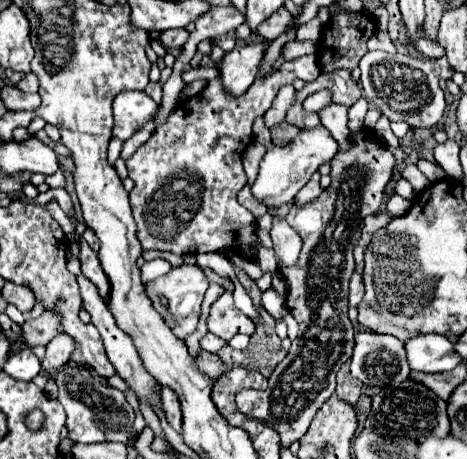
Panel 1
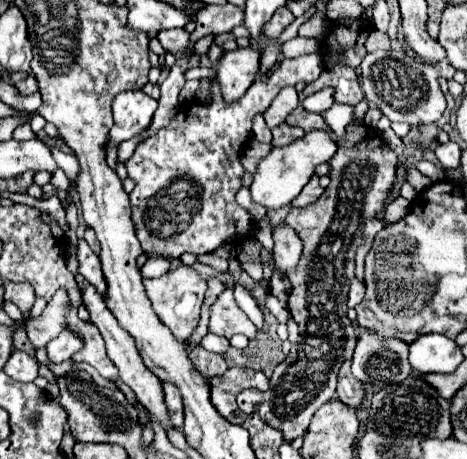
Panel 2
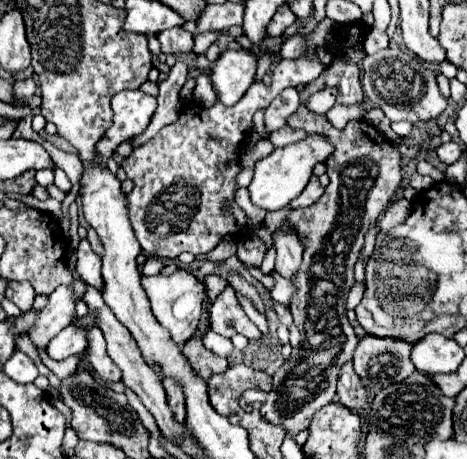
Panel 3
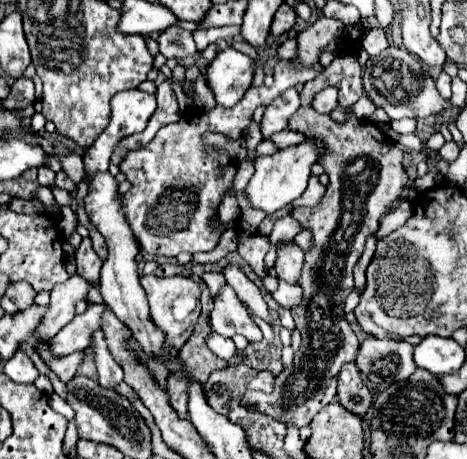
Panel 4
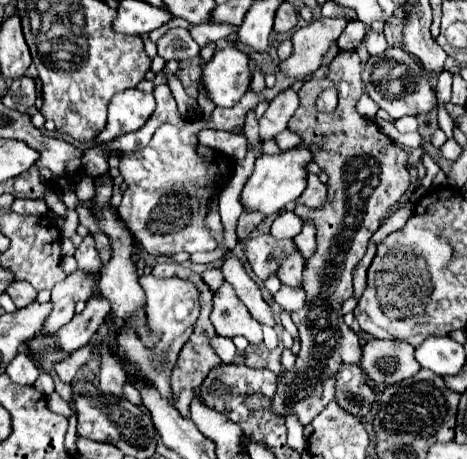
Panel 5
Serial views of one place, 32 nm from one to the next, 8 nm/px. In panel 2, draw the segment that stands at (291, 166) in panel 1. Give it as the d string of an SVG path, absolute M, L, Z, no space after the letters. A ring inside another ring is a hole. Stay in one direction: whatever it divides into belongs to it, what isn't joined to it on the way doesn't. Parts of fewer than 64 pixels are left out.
M257 114L253 119L252 134L260 142L271 144L271 130L266 126L263 114ZM308 132L304 134L304 138L282 146L282 148L272 148L272 152L260 160L256 174L254 174L254 182L250 184L250 192L252 192L252 200L268 210L276 210L276 208L284 208L288 206L300 192L302 188L308 184L310 176L314 174L314 168L322 162L328 162L336 152L336 144L330 140L330 136L326 132Z

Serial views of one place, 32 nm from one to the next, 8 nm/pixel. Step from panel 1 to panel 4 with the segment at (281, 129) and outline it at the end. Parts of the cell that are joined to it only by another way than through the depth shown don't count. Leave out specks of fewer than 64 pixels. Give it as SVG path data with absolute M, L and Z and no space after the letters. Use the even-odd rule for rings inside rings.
M282 130L280 134L276 134L276 136L272 136L272 140L274 140L274 144L276 146L292 146L292 144L300 144L302 140L304 140L304 134L298 134L298 132L292 132L292 130Z

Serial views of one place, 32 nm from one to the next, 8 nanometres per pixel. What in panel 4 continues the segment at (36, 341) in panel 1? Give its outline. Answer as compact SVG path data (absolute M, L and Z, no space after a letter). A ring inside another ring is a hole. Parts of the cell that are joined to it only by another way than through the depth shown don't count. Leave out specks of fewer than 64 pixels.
M78 272L72 274L70 280L66 280L64 284L56 284L56 288L52 290L52 296L50 296L50 310L42 318L40 326L36 328L34 338L50 340L52 336L56 336L56 332L60 328L64 328L76 316L74 306L78 300L88 298L90 288L92 288L92 284L88 280L84 280Z

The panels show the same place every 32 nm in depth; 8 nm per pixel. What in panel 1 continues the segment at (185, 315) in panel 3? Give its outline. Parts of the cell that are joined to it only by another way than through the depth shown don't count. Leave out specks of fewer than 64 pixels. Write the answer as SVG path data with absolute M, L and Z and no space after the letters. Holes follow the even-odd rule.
M186 264L172 268L168 274L146 284L146 292L152 298L156 312L160 312L164 322L172 328L174 336L180 340L188 338L196 330L198 318L200 318L200 304L204 300L206 290L208 290L208 280L202 274L202 270L198 266L186 266ZM162 298L166 298L168 304L162 304Z

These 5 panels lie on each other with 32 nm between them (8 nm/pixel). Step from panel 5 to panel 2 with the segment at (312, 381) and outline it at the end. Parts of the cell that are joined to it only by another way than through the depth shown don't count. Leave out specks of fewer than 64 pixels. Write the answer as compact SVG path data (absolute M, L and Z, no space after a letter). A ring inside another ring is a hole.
M336 64L330 70L324 70L318 80L310 82L298 94L300 106L286 118L290 126L298 126L306 132L328 132L338 146L336 154L328 162L332 166L328 172L330 186L314 204L292 208L286 216L286 224L292 226L304 242L300 264L288 274L288 280L292 282L288 310L300 326L300 342L292 346L288 358L274 370L270 390L244 390L238 396L242 412L256 412L264 422L282 430L284 440L294 440L308 430L314 412L334 398L340 366L346 360L352 360L356 334L346 316L346 300L348 288L354 280L356 250L362 244L366 222L370 218L378 218L378 214L386 208L388 196L398 180L398 156L374 128L354 122L346 126L346 134L340 138L328 128L322 116L312 114L302 106L304 98L326 86L336 90L334 98L340 104L358 104L364 98L356 68Z

